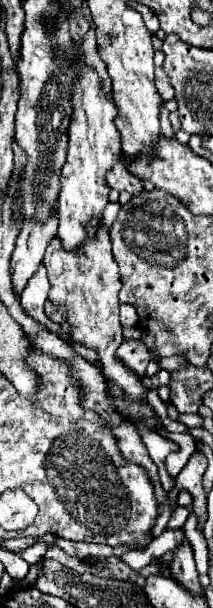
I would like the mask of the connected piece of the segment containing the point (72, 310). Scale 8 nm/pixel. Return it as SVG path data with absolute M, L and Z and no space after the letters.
M100 223L96 229L96 235L92 239L86 239L78 251L66 251L62 247L62 241L54 237L44 253L42 265L48 271L48 281L50 281L50 293L48 299L54 305L64 305L68 309L68 323L72 327L72 339L84 343L86 347L92 347L98 351L100 361L102 361L102 371L106 379L116 381L124 389L122 399L112 399L114 405L120 409L120 413L128 417L140 417L140 399L146 401L148 389L140 383L138 375L132 375L128 367L124 367L116 357L114 351L118 345L124 341L122 339L122 325L118 319L118 291L122 287L120 283L120 273L118 265L112 257L110 249L110 237L108 237L108 227Z

